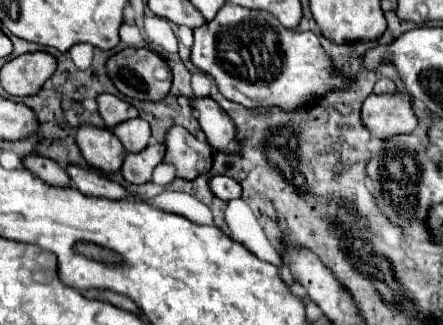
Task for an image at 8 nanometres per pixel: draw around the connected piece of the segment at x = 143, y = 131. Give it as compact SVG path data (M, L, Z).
M140 117L128 119L126 123L120 123L114 127L114 135L122 141L128 153L138 153L150 143L150 125Z

